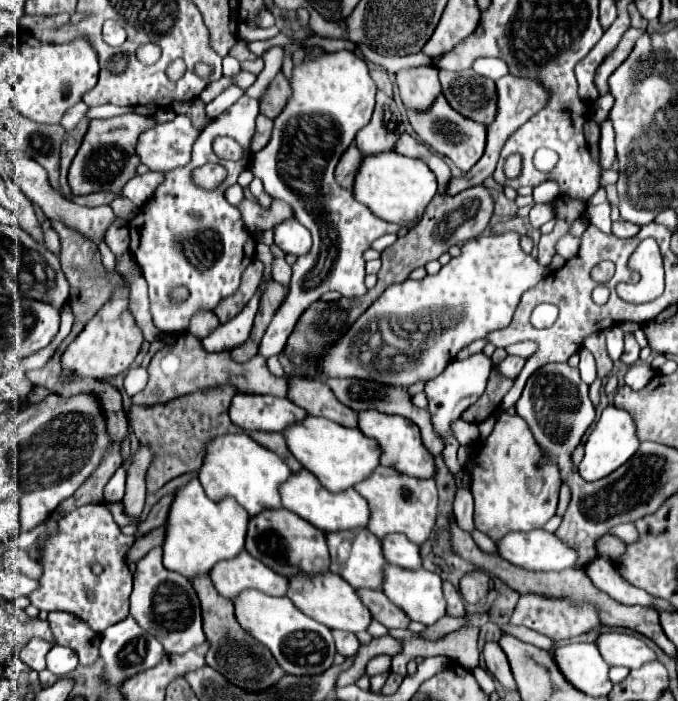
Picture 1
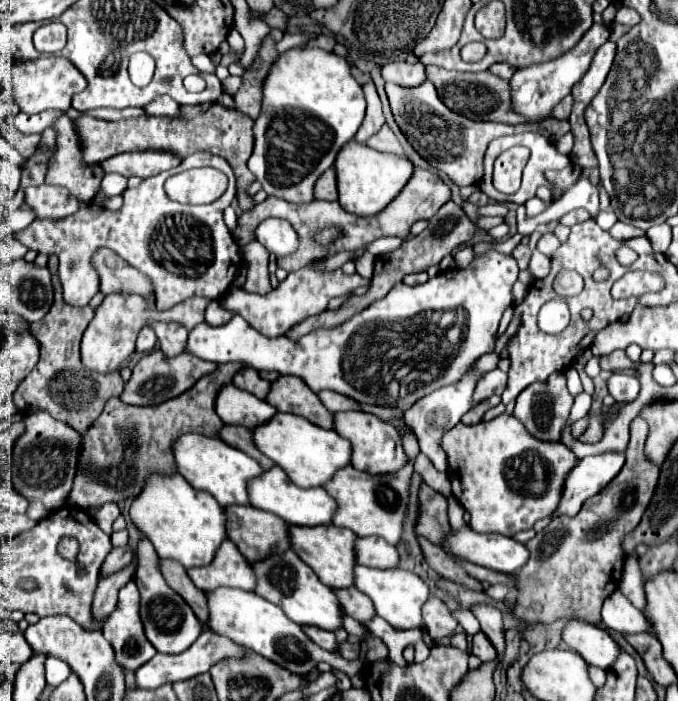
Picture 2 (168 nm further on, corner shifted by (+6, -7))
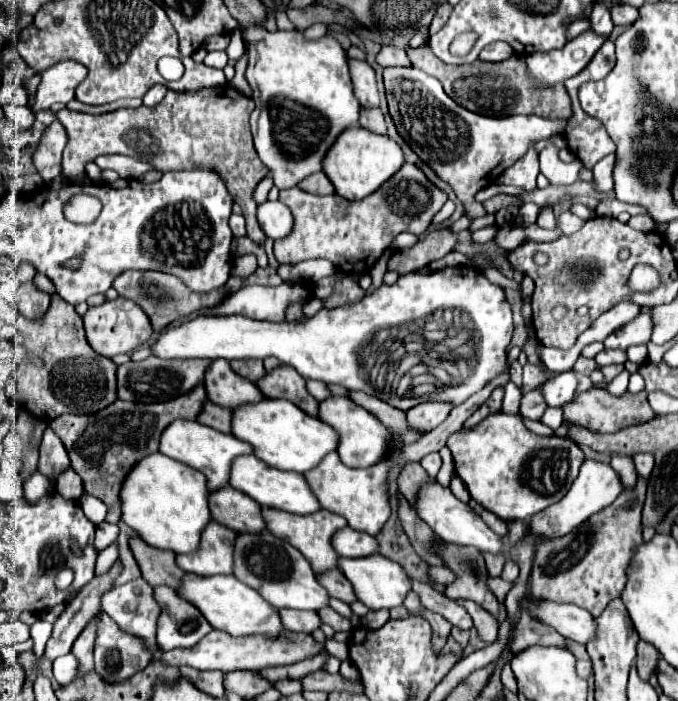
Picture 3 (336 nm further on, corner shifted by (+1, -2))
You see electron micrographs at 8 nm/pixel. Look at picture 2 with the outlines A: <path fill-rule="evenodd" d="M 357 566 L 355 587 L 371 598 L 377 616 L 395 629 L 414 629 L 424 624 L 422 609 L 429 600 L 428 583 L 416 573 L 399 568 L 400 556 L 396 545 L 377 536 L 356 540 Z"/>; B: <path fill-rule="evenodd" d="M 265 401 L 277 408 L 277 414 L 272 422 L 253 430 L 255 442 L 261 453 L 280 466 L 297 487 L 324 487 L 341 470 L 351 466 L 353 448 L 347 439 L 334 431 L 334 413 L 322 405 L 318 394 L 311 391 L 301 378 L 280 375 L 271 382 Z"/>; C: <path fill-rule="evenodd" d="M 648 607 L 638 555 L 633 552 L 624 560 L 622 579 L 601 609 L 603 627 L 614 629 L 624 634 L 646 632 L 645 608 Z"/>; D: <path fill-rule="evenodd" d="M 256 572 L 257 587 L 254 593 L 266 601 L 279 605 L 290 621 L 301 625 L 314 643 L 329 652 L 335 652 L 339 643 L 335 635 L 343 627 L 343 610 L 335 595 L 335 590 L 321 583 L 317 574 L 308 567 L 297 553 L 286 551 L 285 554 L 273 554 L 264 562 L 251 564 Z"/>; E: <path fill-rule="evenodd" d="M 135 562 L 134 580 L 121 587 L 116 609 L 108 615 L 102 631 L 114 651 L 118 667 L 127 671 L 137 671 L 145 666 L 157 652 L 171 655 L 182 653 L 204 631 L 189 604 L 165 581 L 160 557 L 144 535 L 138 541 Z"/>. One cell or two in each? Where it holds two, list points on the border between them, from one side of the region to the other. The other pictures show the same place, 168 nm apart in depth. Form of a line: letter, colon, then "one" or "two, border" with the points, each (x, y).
A: two, border (358, 565), (363, 564), (374, 568), (398, 568)
B: two, border (277, 412), (299, 414), (314, 424), (333, 430)
C: two, border (618, 588), (638, 610), (643, 612)
D: two, border (303, 627), (305, 625), (312, 625), (333, 632)
E: two, border (134, 579), (138, 588), (138, 615), (143, 632), (145, 638), (157, 651)

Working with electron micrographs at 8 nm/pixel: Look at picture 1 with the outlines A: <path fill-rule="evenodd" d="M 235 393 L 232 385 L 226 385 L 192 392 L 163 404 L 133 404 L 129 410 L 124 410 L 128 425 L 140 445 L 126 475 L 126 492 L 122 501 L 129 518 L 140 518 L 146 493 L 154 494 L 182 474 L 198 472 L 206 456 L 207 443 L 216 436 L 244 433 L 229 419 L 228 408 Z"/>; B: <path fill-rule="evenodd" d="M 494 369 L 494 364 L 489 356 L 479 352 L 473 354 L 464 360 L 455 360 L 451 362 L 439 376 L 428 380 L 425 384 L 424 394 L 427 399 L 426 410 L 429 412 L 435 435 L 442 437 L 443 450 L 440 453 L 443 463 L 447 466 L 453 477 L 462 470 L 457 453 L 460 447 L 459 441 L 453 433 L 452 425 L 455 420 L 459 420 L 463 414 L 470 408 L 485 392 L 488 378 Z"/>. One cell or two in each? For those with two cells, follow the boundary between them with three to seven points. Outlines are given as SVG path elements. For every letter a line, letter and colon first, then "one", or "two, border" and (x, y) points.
A: two, border (140, 447), (143, 445), (147, 446), (152, 453), (150, 464), (144, 474), (146, 492)
B: one

